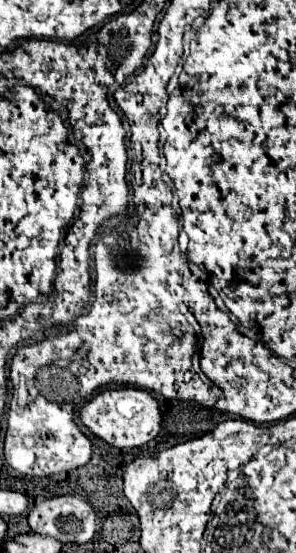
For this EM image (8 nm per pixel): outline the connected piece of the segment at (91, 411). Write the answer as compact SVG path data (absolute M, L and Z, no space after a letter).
M124 387L124 389L104 389L100 395L96 395L92 401L88 401L82 411L82 423L100 439L114 447L140 447L154 439L160 431L160 407L156 399L134 387Z

